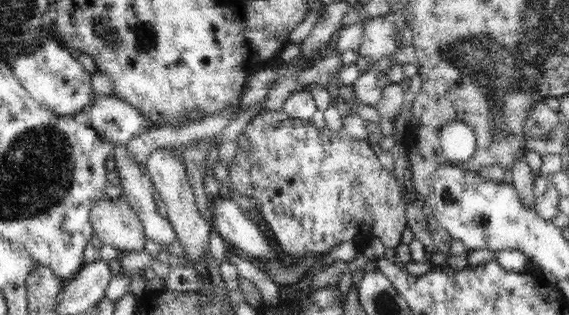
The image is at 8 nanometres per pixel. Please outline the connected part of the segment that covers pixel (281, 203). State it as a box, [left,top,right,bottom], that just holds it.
[229,110,406,258]

